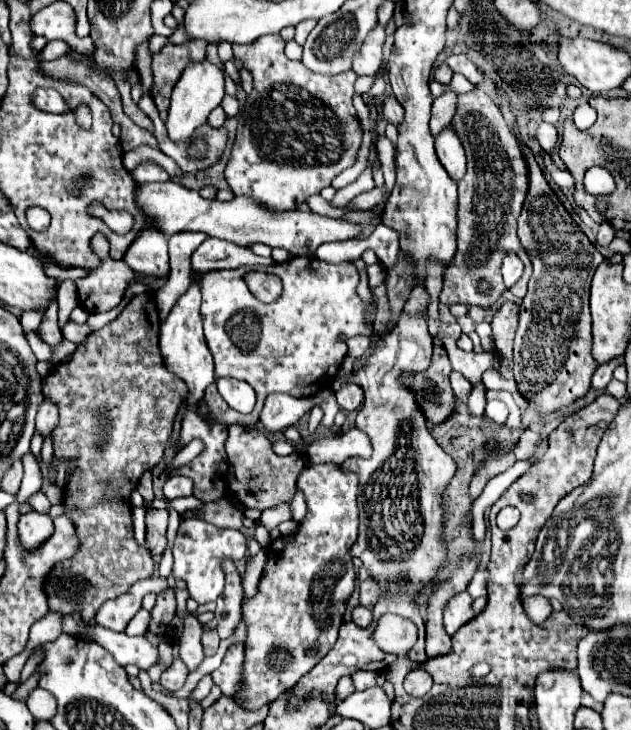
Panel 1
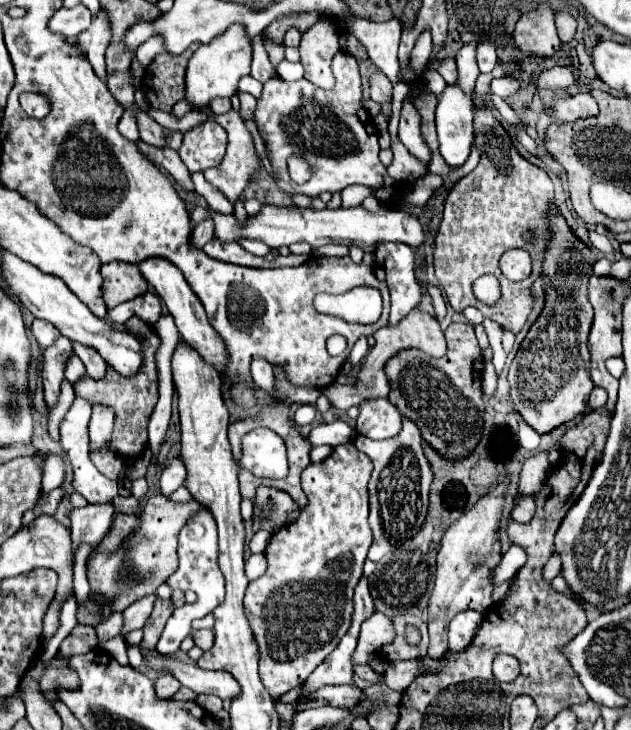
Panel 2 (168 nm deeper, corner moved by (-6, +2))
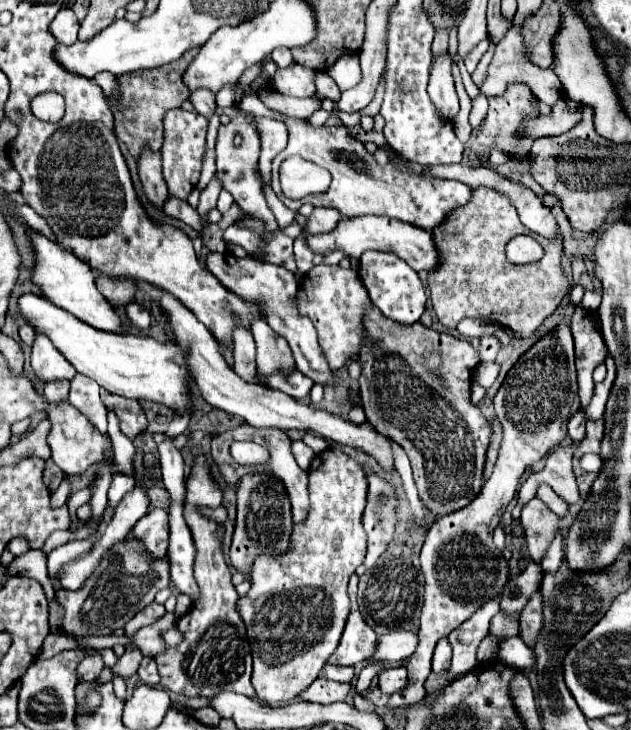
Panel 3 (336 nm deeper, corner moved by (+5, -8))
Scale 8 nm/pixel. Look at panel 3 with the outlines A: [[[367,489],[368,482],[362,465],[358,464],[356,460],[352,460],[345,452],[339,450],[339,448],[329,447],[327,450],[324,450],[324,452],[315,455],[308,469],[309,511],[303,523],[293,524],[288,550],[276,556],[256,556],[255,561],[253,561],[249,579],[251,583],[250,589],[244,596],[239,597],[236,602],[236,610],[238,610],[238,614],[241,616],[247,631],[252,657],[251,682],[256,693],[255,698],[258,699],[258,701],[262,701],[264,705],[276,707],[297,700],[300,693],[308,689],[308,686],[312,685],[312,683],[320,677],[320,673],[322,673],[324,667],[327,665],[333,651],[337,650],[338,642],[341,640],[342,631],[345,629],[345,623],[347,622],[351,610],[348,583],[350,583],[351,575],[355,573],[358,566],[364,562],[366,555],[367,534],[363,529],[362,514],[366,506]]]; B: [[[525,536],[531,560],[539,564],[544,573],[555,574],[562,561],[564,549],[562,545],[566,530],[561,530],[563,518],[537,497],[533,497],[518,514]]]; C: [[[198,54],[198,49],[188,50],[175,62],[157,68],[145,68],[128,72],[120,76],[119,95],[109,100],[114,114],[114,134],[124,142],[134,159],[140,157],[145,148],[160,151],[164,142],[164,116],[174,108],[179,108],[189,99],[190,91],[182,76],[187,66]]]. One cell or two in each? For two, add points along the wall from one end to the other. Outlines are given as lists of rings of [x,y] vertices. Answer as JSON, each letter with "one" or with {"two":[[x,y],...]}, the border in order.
{"A":"one","B":{"two":[[560,518],[556,534],[548,546],[540,565]]},"C":"one"}

